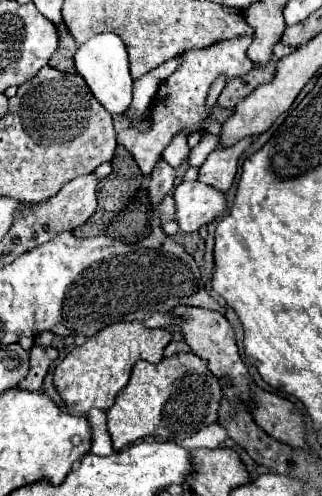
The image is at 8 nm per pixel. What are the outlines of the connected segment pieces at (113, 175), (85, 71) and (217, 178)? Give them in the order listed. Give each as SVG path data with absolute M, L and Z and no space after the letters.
M122 146L116 148L112 160L112 172L98 184L98 208L96 212L74 230L76 236L98 236L106 230L112 218L134 198L142 186L142 172Z
M94 34L88 42L80 44L74 54L76 72L86 80L94 98L112 114L122 114L132 102L132 76L128 70L128 54L124 42L116 34Z
M252 136L250 138L242 138L238 140L234 146L228 148L216 148L214 152L210 152L210 156L206 158L206 162L200 166L200 176L198 180L210 186L216 186L218 190L226 192L236 176L238 170L238 160L244 154L246 148L252 146Z

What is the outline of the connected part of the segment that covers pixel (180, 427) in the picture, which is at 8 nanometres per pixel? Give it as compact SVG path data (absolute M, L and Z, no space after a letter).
M178 352L162 358L158 364L138 360L132 368L130 382L116 396L114 406L106 410L114 450L118 452L136 440L158 434L160 440L182 442L196 430L216 422L220 394L218 378L208 370L208 362L194 352Z

